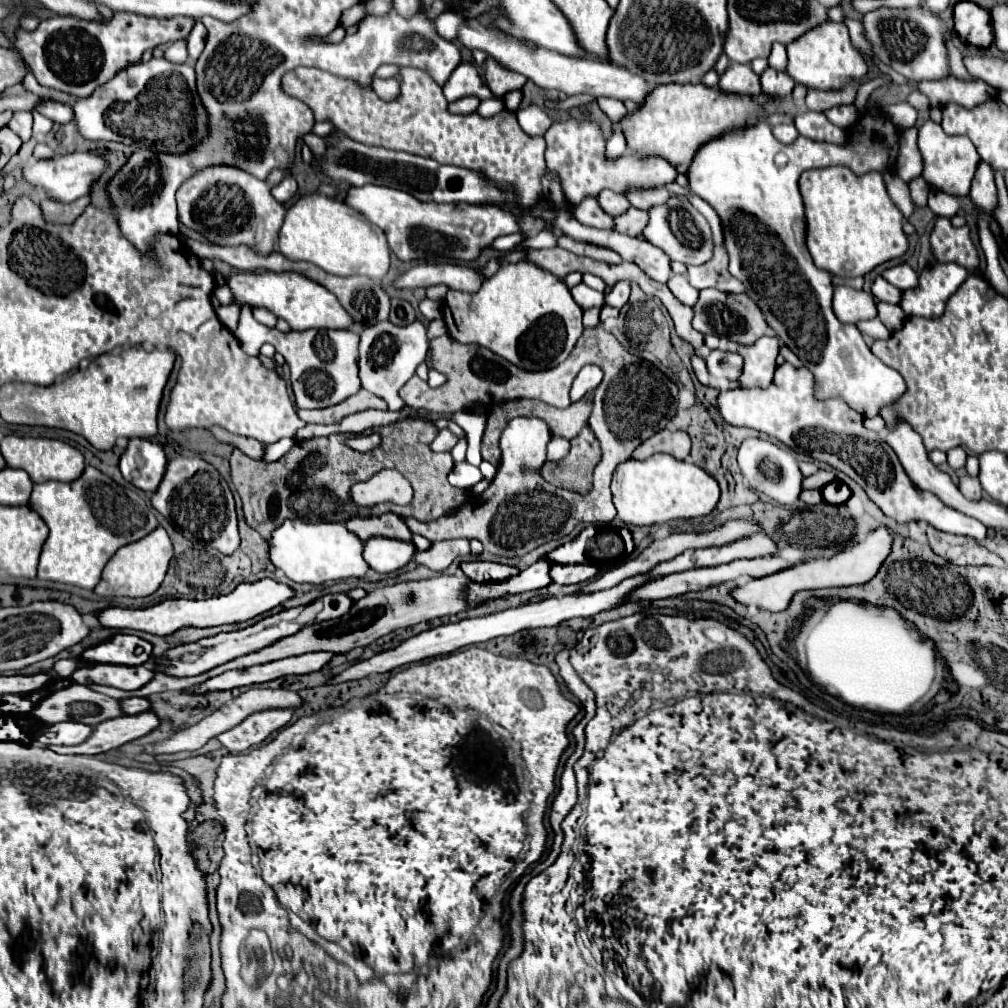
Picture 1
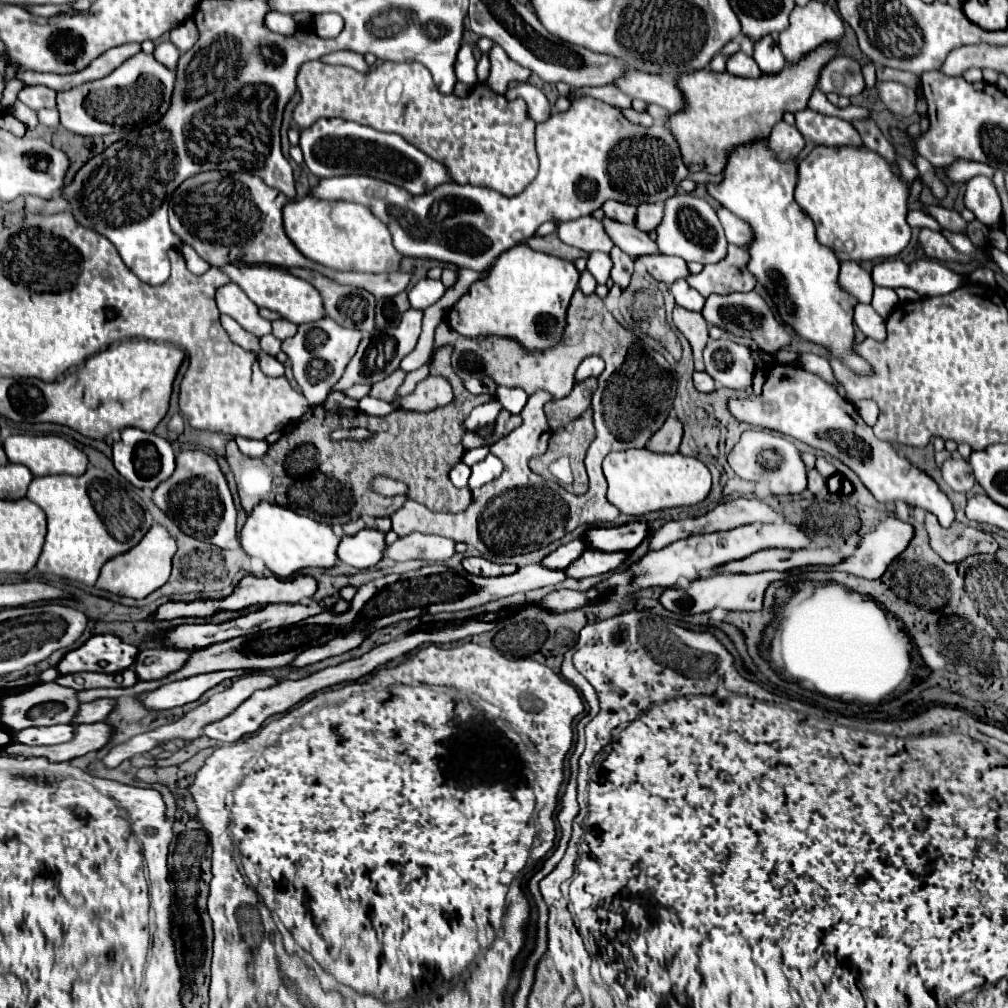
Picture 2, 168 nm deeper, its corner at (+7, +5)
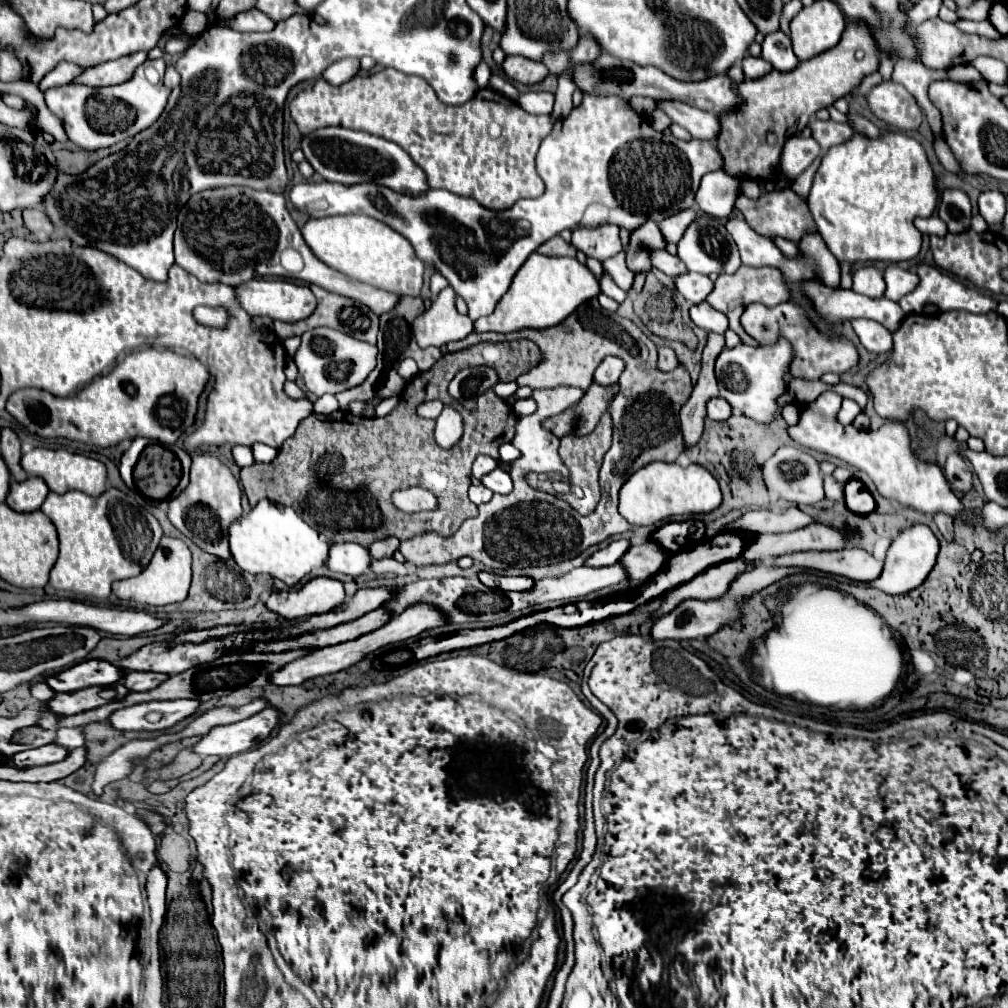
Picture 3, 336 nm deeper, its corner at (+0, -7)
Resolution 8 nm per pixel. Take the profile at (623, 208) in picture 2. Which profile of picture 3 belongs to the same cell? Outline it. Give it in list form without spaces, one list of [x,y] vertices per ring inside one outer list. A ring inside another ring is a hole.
[[[649,220],[639,230],[631,232],[631,244],[625,250],[627,252],[627,266],[633,272],[649,272],[651,270],[651,250],[665,248],[665,238],[659,230],[659,226]]]

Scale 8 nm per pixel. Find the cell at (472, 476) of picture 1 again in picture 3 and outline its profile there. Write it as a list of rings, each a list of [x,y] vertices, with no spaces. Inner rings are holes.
[[[481,484],[477,486],[470,485],[468,496],[473,503],[480,505],[482,503],[488,502],[492,498],[493,492]]]

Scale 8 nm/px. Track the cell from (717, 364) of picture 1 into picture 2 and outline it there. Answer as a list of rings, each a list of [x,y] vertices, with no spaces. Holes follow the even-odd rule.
[[[710,340],[704,348],[704,364],[706,364],[706,372],[720,382],[726,388],[736,388],[736,390],[744,390],[746,386],[752,384],[752,376],[754,376],[754,362],[750,360],[750,350],[742,344],[736,344],[732,340]]]

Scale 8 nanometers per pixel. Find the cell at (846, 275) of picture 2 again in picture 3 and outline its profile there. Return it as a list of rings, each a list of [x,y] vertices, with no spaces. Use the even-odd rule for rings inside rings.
[[[863,266],[853,274],[853,292],[871,298],[881,298],[885,292],[883,274],[875,266]]]

